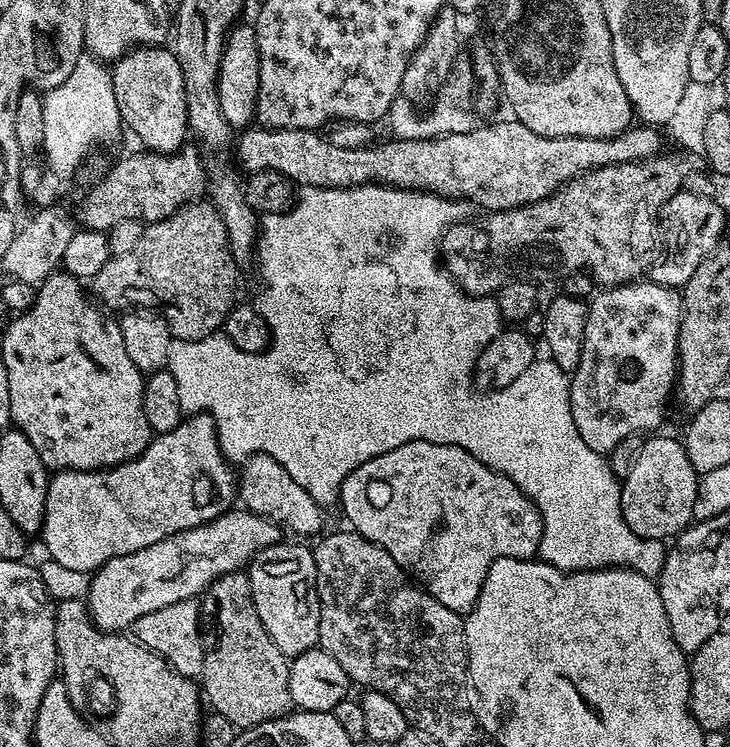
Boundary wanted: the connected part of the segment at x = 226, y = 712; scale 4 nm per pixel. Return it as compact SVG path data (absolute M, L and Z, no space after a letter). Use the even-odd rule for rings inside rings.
M247 571L231 572L218 578L202 594L202 639L204 642L204 661L202 674L198 678L203 695L212 703L211 711L226 718L237 730L253 728L262 722L277 720L293 711L290 698L289 657L274 646L274 638L266 634L258 610L254 610L254 598L250 590Z

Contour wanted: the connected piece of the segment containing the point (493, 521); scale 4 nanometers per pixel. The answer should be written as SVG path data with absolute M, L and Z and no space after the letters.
M415 440L406 442L406 446L398 446L398 450L390 450L386 454L378 454L378 458L370 458L370 462L362 462L350 473L340 484L338 493L339 507L344 507L344 516L349 520L351 531L366 537L370 542L382 546L394 562L402 571L408 573L409 577L415 578L422 585L424 591L430 593L435 600L442 602L446 610L454 610L461 614L467 614L478 602L478 594L486 582L486 574L490 570L492 563L498 558L509 556L519 560L531 560L540 551L542 542L542 530L544 523L540 517L540 512L536 508L536 503L522 491L510 478L506 478L500 472L495 472L490 466L486 466L474 454L462 450L453 444L439 444L438 442L426 442L425 440Z

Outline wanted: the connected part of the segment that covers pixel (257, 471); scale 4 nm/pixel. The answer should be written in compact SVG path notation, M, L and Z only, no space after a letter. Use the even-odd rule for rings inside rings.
M261 452L254 456L247 457L238 468L238 500L247 511L255 512L258 516L265 516L277 526L289 528L292 532L297 532L297 537L315 537L321 531L320 527L324 524L325 509L282 470L274 458L270 458ZM317 531L317 532L316 532ZM316 532L316 533L315 533Z

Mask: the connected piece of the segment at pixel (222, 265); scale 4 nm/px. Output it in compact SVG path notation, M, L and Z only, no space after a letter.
M193 202L179 208L165 220L147 225L134 246L126 250L126 254L112 256L106 266L98 270L98 274L90 281L90 288L93 288L91 291L95 299L105 309L128 310L135 306L140 310L158 310L177 341L204 340L211 332L221 331L226 314L232 309L236 271L238 265L232 259L232 251L226 238L226 226L216 213L216 207L210 202Z

